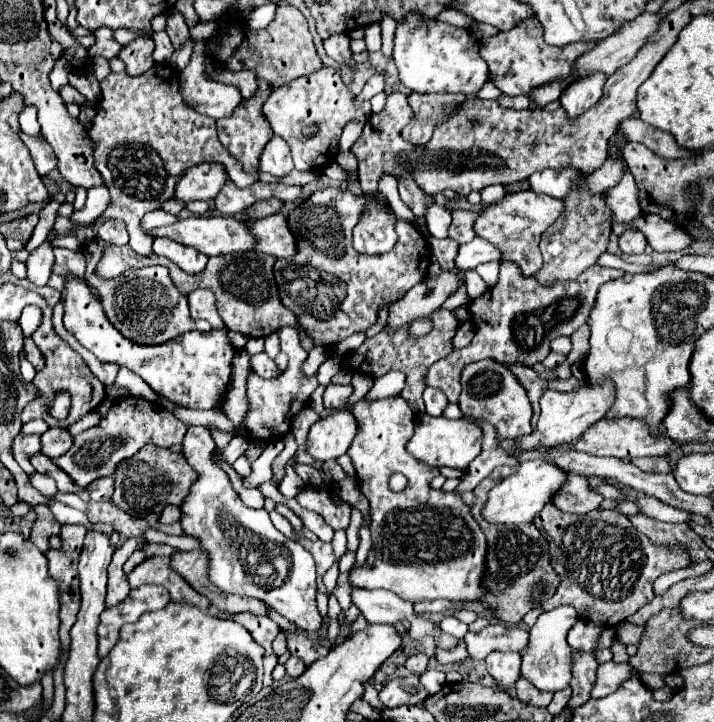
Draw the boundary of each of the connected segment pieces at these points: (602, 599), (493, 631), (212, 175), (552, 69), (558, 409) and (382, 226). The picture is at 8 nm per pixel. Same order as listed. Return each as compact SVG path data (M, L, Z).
M548 503L534 517L534 525L548 539L552 567L562 577L556 593L542 605L544 611L572 605L580 619L614 627L652 601L652 583L662 573L688 567L684 553L678 555L678 551L656 547L616 509L594 509L584 515L572 515Z
M492 623L478 633L466 633L464 641L468 645L470 659L482 661L490 651L524 651L528 647L528 631L520 627L506 629L500 623Z
M200 163L184 173L184 177L176 185L174 197L186 203L194 199L212 201L216 197L216 191L220 191L226 181L228 171L222 163Z
M534 17L518 23L510 31L502 31L480 43L480 55L488 63L490 75L496 79L496 87L504 95L528 95L532 87L544 85L558 77L566 77L572 71L574 61L596 45L596 43L572 43L564 47L554 47L544 43L542 33L544 27L540 27L538 19Z
M604 381L602 387L592 387L592 385L582 385L576 393L560 393L560 391L546 391L540 399L540 403L544 403L544 409L540 413L538 425L532 431L532 435L522 435L520 439L516 439L516 449L514 449L514 457L524 453L524 451L538 451L538 449L552 449L552 447L560 447L560 445L568 445L576 439L580 439L580 435L592 427L596 421L602 419L602 415L608 411L608 407L612 405L612 397L614 395L614 387L610 381Z
M368 207L364 215L360 215L360 223L354 227L352 235L352 245L356 251L366 253L366 255L376 255L376 253L386 253L394 247L396 243L396 231L394 231L396 217L390 211L390 207Z

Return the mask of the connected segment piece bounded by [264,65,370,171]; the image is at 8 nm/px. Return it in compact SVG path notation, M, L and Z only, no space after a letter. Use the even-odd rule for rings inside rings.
M322 65L320 71L278 87L264 103L264 115L270 121L274 135L280 135L290 145L296 169L308 171L324 167L328 161L334 161L342 127L350 119L366 121L370 115L370 103L354 105L354 95L342 83L340 73L334 67ZM304 127L318 127L318 133L306 139L302 133Z

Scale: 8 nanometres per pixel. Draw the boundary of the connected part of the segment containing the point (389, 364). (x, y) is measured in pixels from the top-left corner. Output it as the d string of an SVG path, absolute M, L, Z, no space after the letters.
M436 309L430 317L432 321L432 331L428 335L422 335L422 337L412 337L408 333L410 325L404 325L400 327L400 331L382 331L370 339L366 339L358 349L354 351L348 351L346 355L342 355L342 365L352 371L352 373L362 373L362 375L370 375L370 377L382 377L384 373L392 371L392 369L398 369L402 373L406 373L406 387L404 387L405 396L403 399L408 403L412 410L418 415L425 413L425 406L422 399L424 392L424 375L428 371L428 367L432 363L436 363L438 359L450 355L454 351L452 347L452 339L460 327L460 319L450 311L450 309Z

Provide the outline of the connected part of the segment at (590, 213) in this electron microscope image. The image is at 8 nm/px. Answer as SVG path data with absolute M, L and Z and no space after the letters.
M582 183L564 199L564 213L560 215L560 219L544 231L540 241L544 265L540 271L536 271L536 275L532 275L532 279L536 279L540 285L576 279L590 265L594 265L596 259L606 251L610 231L612 225L608 221L608 213L604 207L604 195L590 195L586 191L586 185Z

